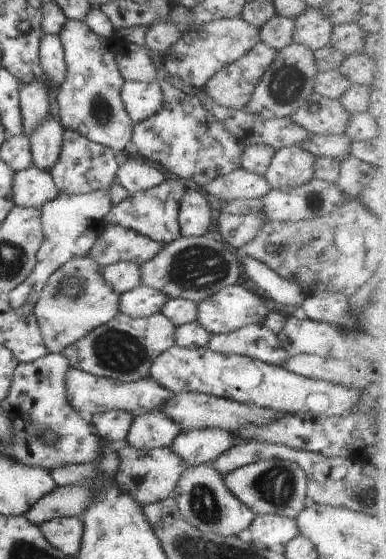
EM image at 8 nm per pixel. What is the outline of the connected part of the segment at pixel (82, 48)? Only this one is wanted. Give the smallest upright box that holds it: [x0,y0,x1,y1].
[58,20,135,150]

